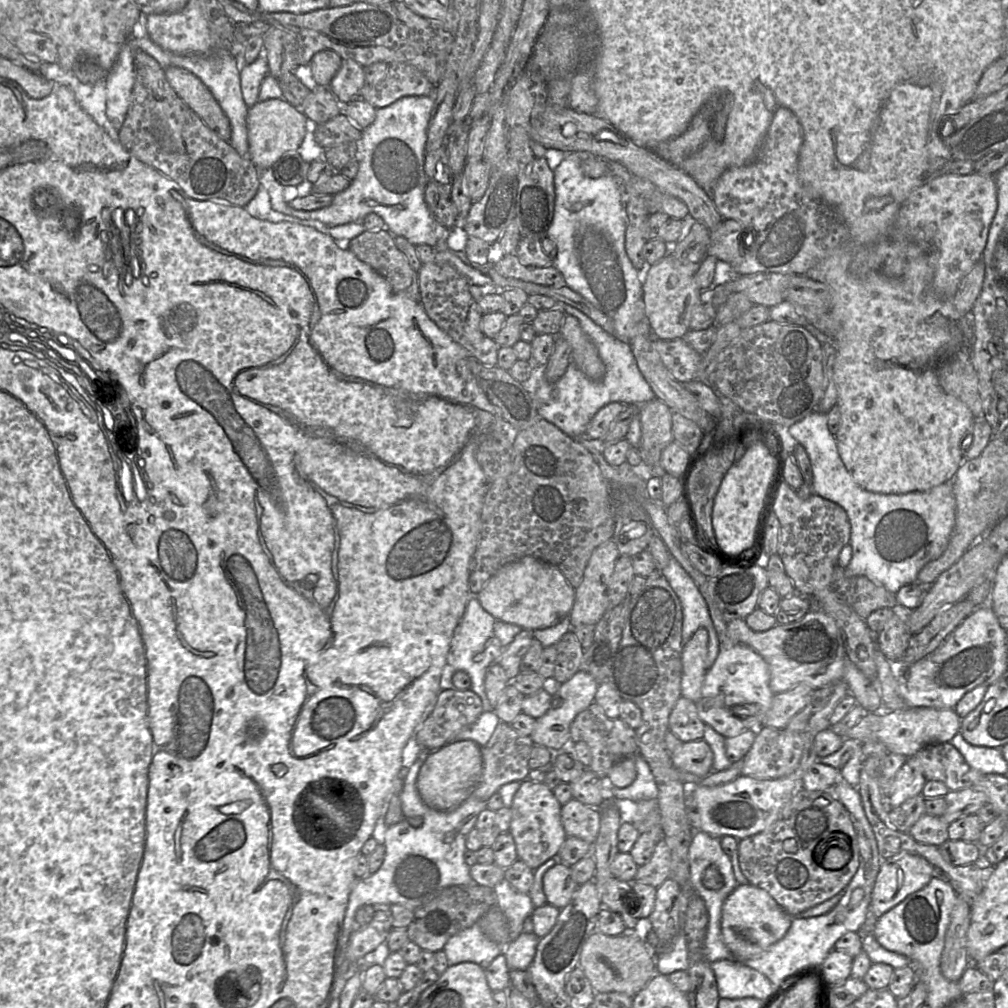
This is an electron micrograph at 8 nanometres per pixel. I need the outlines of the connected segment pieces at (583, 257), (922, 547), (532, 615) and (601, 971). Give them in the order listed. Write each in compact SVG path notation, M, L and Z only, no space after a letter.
M577 153L559 156L553 172L555 205L553 220L547 234L547 238L557 246L553 267L562 274L565 286L580 294L608 316L613 324L615 338L629 343L637 335L652 335L645 315L642 275L634 268L625 251L626 211L620 181L610 174L599 178L586 176Z
M814 411L788 428L796 443L805 448L812 467L814 494L840 505L847 513L851 526L850 542L852 559L845 568L846 576L866 576L896 594L904 585L917 582L920 570L937 559L947 548L955 525L956 502L951 482L935 486L927 491L905 494L881 494L860 487L846 469L837 448L836 438L827 423L827 414Z
M526 556L501 567L485 583L477 599L495 620L534 631L551 627L564 617L569 617L575 600L575 588L555 566Z
M646 928L617 936L594 932L583 945L578 966L596 993L621 992L631 997L657 973L656 952L646 941Z

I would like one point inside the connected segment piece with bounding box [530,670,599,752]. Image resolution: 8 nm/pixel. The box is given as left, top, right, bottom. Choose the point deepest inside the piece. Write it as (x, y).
(552, 730)

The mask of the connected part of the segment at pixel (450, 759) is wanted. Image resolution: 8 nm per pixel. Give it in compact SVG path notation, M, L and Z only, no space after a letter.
M462 740L426 753L416 781L423 802L439 811L452 811L466 801L480 781L483 768L481 752L482 747L476 742Z

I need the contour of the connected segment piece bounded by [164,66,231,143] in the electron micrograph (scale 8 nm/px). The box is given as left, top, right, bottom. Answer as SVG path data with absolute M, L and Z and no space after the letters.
M170 66L164 69L164 73L184 103L219 137L230 143L229 119L205 84L184 68Z

